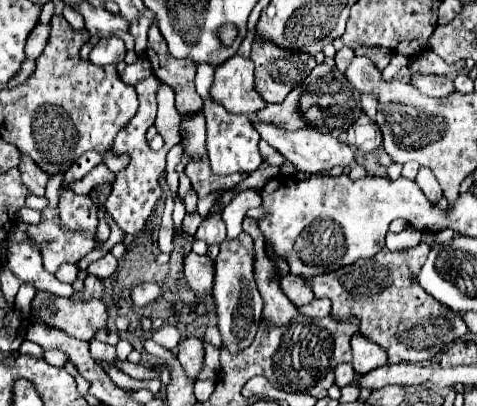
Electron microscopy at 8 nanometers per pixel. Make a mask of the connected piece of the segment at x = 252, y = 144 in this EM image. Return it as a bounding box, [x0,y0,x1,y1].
[195,63,263,177]

